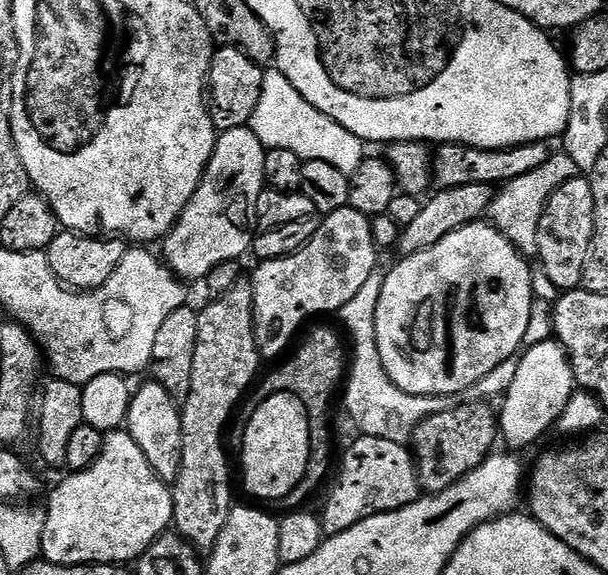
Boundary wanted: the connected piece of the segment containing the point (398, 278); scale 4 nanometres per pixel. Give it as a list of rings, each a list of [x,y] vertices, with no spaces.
[[[476,223],[466,225],[441,239],[431,249],[423,249],[420,253],[414,253],[408,257],[399,259],[392,269],[386,270],[384,287],[381,289],[380,302],[377,303],[376,311],[376,335],[377,347],[380,348],[381,362],[392,383],[401,391],[409,392],[414,396],[443,396],[453,392],[463,391],[472,387],[479,379],[493,371],[501,363],[505,363],[513,354],[520,352],[525,331],[528,330],[530,305],[533,300],[531,291],[531,270],[528,258],[523,257],[515,250],[513,243],[505,239],[496,231],[495,226],[490,223]]]

